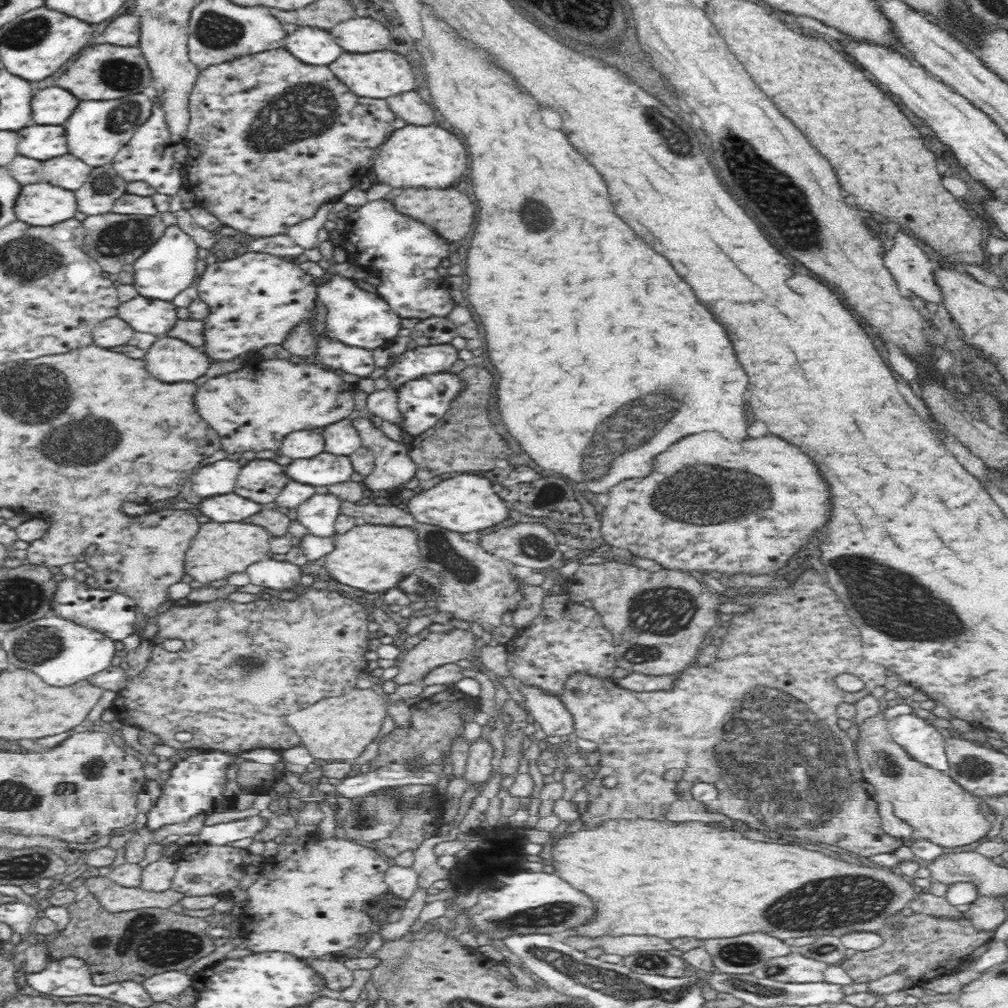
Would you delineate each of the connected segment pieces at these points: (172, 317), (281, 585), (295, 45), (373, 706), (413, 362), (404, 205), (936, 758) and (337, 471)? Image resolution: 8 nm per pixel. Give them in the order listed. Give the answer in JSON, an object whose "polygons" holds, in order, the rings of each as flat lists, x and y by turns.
{"polygons":[[[143,296,121,303,117,315,135,332,146,332,156,337,164,337,179,320,172,301,148,299]],[[267,558,250,565,245,573,250,583,275,590,295,590,305,569,287,561]],[[306,26,290,34,287,44,297,60,314,66,328,66,344,52,328,32]],[[353,688,336,698,324,698,316,704,302,710,300,718,292,724,294,732,300,736,300,745,308,749,314,758,326,761,349,761,361,754,374,741,381,730,384,718,387,716,387,703,373,689]],[[450,343,418,346,398,356,383,371,394,391,405,382,427,374,447,371,456,360,458,351]],[[406,188,400,196,396,196,396,210,404,212,416,220,424,220,432,226,440,236,448,240,462,240,468,232,472,232,476,206,474,202,460,190,454,188]],[[914,711,887,720,887,729,894,741,904,747,914,759,936,770,948,772,946,739,936,730,936,723,918,717]],[[322,452,312,460,292,461,286,472,294,480,325,489,331,484,352,481,356,477,349,456,338,456]]]}

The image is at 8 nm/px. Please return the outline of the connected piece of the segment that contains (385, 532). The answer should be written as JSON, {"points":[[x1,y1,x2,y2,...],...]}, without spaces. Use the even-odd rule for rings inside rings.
{"points":[[360,522,348,532,337,534,334,549,324,556,324,568,332,582,341,582,346,586,358,588,364,592,386,593,389,588,398,585,406,576,412,578,414,570,422,566,418,533,408,527,382,526]]}

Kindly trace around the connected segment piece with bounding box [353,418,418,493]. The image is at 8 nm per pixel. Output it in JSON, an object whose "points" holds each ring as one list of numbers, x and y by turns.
{"points":[[369,419,353,420,361,439,361,446,367,448,374,458,373,472,360,479,372,491,397,492,398,486,410,482,416,476,417,465,408,453,409,445,388,438]]}

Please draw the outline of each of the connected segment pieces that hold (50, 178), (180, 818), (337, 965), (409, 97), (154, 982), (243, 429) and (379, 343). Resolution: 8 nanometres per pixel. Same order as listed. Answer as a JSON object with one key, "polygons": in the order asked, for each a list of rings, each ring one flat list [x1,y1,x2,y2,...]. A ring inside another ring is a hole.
{"polygons":[[[64,154,56,160,44,162,44,180,48,184,77,191,85,183,84,180,94,171,89,164,78,160,72,154]],[[205,751,204,753,188,756,179,761,170,770,170,776,162,794,152,805,147,815,147,828,158,830,162,826,186,822,193,816,205,813,225,812,228,804,231,806,230,797,222,795,229,779,226,776,228,765,237,761,236,754,224,754,223,752]],[[308,957,302,959,303,963,309,967,321,978,323,986,327,993,337,995,339,991,350,988,355,981,353,970,348,969,343,961,333,961,329,958]],[[404,92,400,96,391,96,387,98,387,103,391,111,408,124,424,126,434,122,435,113,416,92]],[[163,972,147,978,141,985,153,1002,172,1001,191,986,191,976,185,972]],[[258,358,256,362,206,380,196,392,196,408,200,417,208,424,209,428,217,433,221,439,220,448,228,454,235,452,262,452,280,448,282,440,292,432,312,431,315,428,325,428,340,420,348,418,356,411,354,405,354,392,356,384,345,382,341,376,330,368,318,368,314,364,294,364,286,358]],[[339,274,332,275,330,280,318,285,317,298,321,299,326,307,326,326,323,334,330,340,344,346,374,350,386,347,390,340,398,336,400,330,400,318,390,310,385,302,365,289,361,289,352,281]]]}

